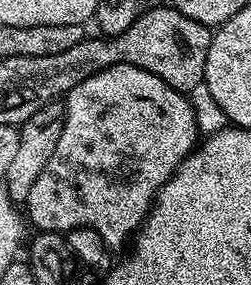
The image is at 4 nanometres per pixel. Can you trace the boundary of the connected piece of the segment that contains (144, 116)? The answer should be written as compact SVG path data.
M111 65L94 75L90 75L90 79L82 79L82 83L78 83L78 87L74 87L68 92L63 106L62 136L58 139L58 147L54 147L54 155L50 155L50 163L46 163L42 175L38 175L34 187L30 187L30 195L26 202L27 220L31 224L33 221L37 225L35 228L41 233L63 233L66 235L72 229L90 227L94 231L98 231L98 235L102 235L102 239L108 244L109 249L119 251L122 248L121 250L123 250L129 244L133 234L144 224L144 218L147 217L148 210L152 208L152 200L156 198L156 192L176 174L178 166L192 154L193 149L198 144L198 130L192 104L179 89L170 87L162 79L158 79L158 75L150 75L150 71L142 71L142 67Z

